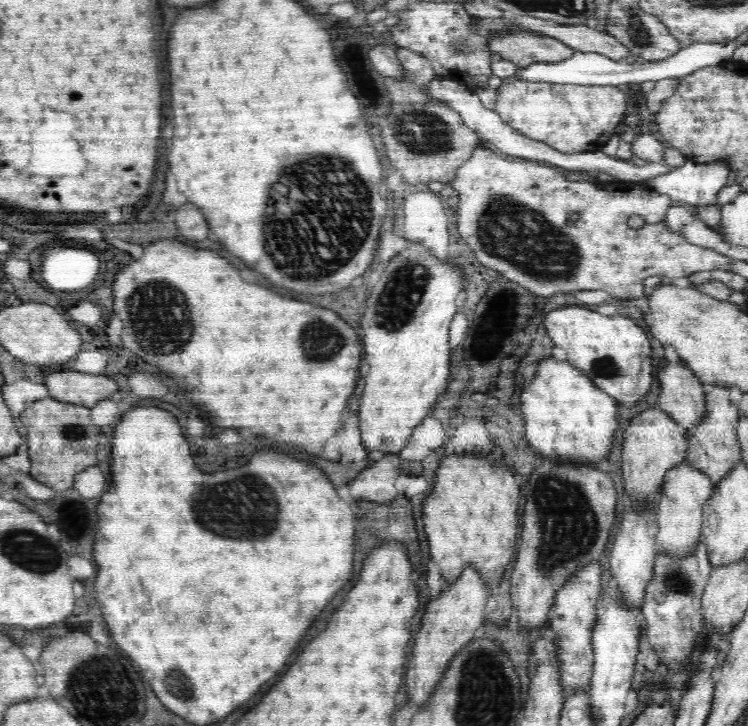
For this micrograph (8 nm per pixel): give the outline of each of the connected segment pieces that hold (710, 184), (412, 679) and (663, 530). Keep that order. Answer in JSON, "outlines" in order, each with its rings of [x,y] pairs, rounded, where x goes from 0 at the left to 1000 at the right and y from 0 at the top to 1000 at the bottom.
{"outlines":[[[[918,220],[890,242],[880,242],[858,253],[877,266],[892,269],[898,277],[944,284],[957,281],[960,264],[972,256],[975,240],[969,223],[936,226]]],[[[624,777],[607,802],[598,804],[583,824],[572,829],[543,923],[543,950],[559,972],[575,961],[575,953],[580,953],[583,942],[594,934],[599,912],[607,908],[604,904],[610,904],[610,898],[618,897],[642,872],[650,858],[647,846],[652,824],[655,810],[650,807],[647,795],[634,778]]],[[[917,636],[909,638],[906,643],[897,645],[892,650],[884,686],[877,697],[880,716],[876,747],[881,763],[892,766],[894,771],[928,766],[940,726],[940,694],[951,686],[955,676],[952,660]]]]}

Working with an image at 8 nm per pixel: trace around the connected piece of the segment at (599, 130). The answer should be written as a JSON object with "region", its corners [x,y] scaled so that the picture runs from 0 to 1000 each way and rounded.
{"region":[[[690,110],[663,124],[662,153],[701,187],[725,193],[749,209],[799,208],[824,185],[841,149],[838,124],[830,118],[781,118]]]}

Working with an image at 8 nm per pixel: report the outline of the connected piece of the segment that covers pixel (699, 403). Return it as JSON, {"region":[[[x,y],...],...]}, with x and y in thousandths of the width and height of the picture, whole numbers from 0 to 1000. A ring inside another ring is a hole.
{"region":[[[888,493],[877,521],[882,536],[880,562],[913,592],[934,587],[944,570],[944,532],[936,528],[928,511],[921,510],[912,496],[904,501]]]}

